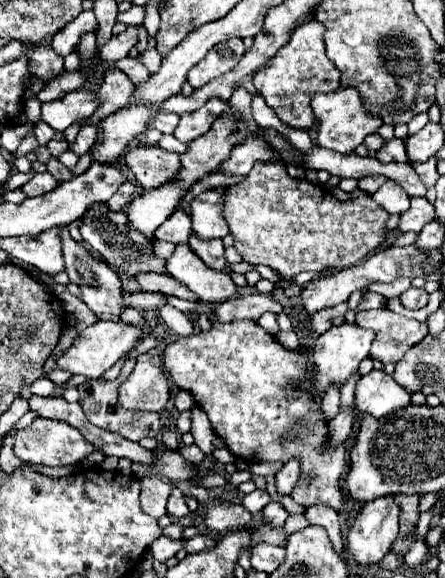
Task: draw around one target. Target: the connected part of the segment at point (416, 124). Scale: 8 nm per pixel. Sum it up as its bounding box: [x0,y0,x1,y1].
[408,112,429,135]

